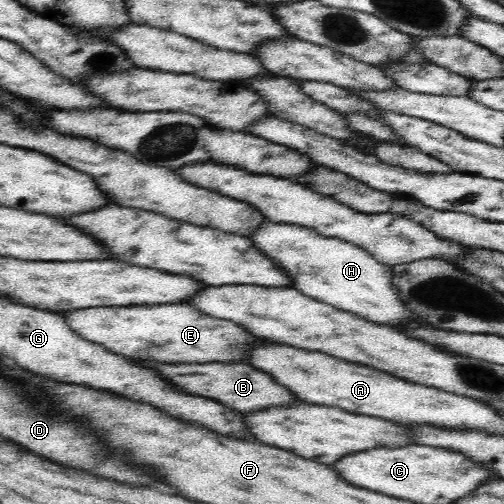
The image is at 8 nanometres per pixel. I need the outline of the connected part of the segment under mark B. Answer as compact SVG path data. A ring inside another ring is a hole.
M152 364L152 368L160 370L164 376L168 376L178 388L184 388L188 392L196 392L200 396L212 396L214 400L220 400L226 406L232 406L244 414L256 414L268 408L292 408L304 404L298 396L294 396L286 386L278 384L270 374L246 366L246 364L182 364L182 366L166 366L166 364Z

